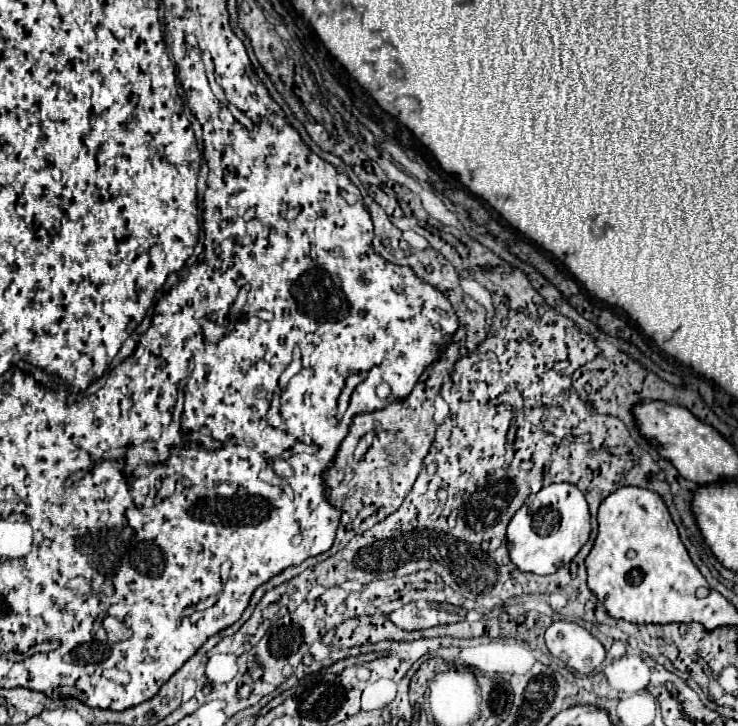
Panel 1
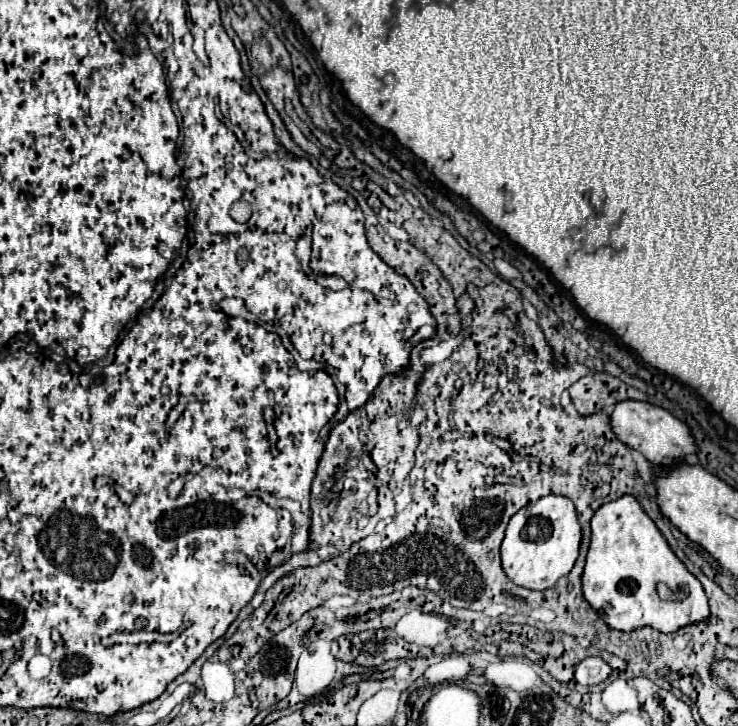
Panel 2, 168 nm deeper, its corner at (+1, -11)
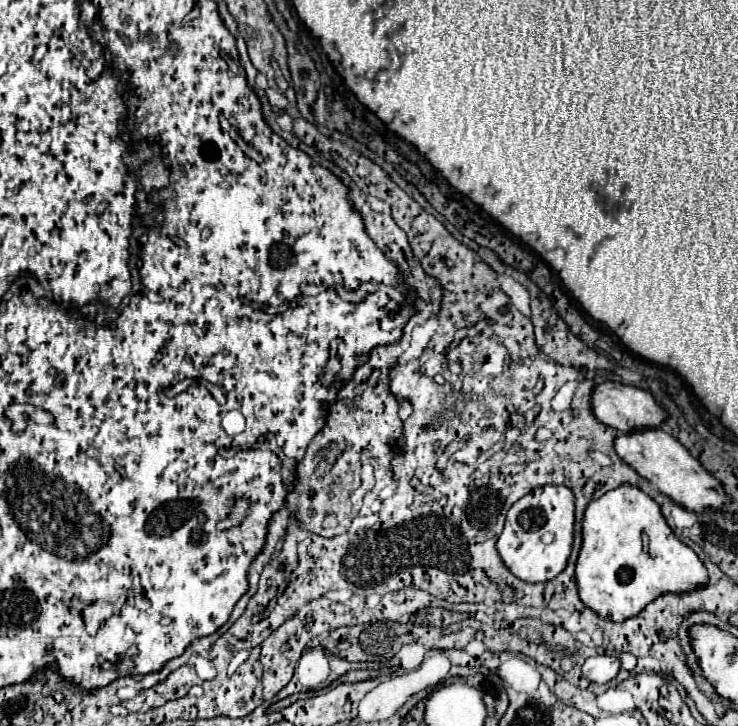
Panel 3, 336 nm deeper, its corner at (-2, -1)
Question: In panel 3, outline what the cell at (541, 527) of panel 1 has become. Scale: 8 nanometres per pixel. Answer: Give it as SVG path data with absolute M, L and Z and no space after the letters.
M543 485L515 501L507 513L497 551L505 567L521 581L545 583L557 577L569 559L575 523L575 495L565 485Z

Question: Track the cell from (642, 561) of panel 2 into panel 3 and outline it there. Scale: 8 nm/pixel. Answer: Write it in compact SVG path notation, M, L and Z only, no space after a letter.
M619 485L607 491L603 497L589 503L583 523L581 523L583 543L579 551L579 559L575 565L575 583L579 591L579 599L585 607L595 611L601 619L625 621L635 617L639 611L647 607L653 599L667 591L691 591L707 583L707 569L701 559L695 555L691 547L681 543L673 531L669 529L665 517L661 515L659 505L633 485Z

